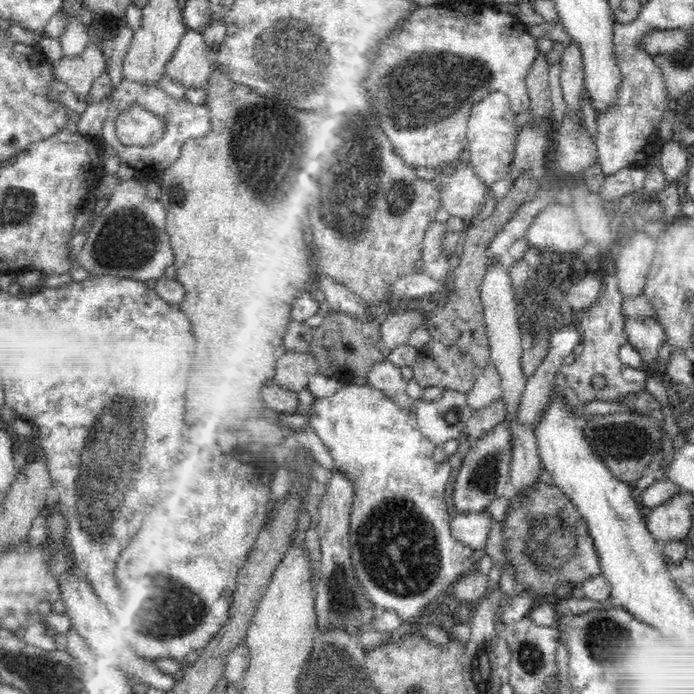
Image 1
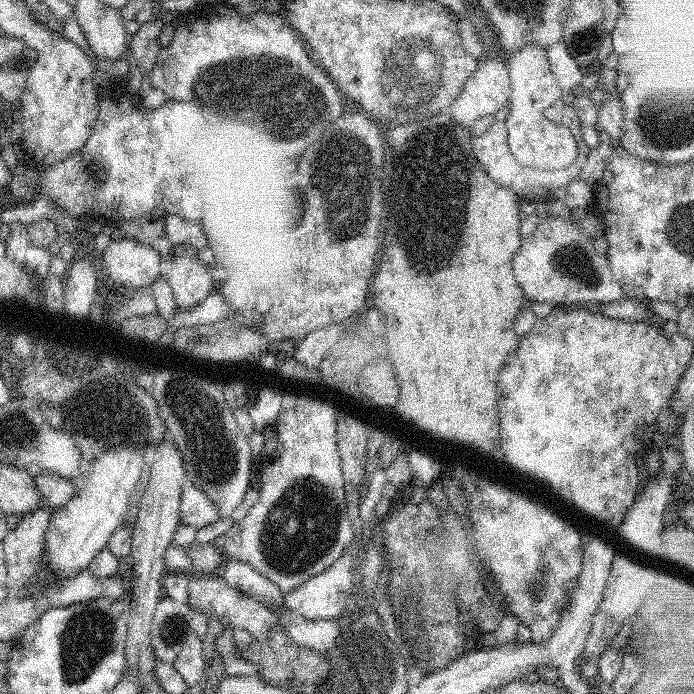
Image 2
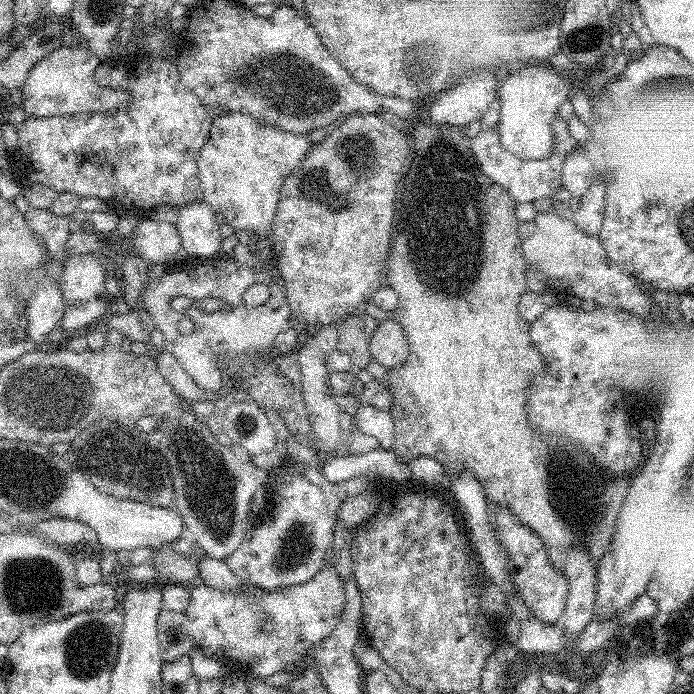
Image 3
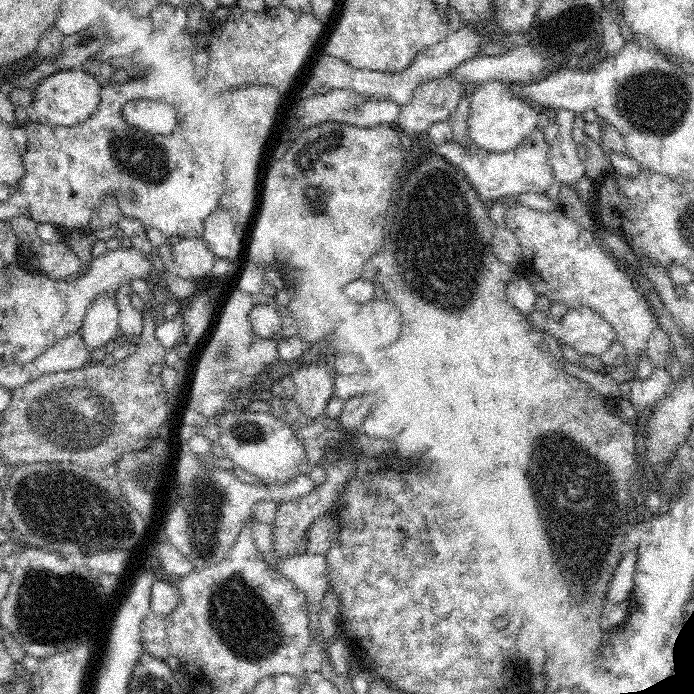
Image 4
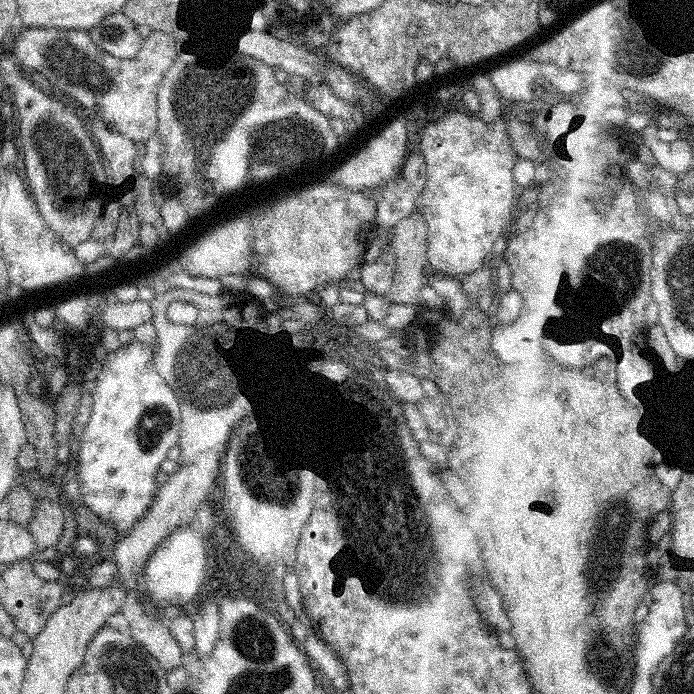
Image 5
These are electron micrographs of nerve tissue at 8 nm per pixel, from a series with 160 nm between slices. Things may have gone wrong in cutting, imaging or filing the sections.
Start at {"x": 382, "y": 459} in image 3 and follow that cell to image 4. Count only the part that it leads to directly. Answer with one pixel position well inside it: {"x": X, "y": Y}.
{"x": 213, "y": 505}

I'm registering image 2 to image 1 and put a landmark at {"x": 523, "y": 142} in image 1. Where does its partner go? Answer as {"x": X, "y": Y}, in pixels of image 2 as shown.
{"x": 160, "y": 153}

